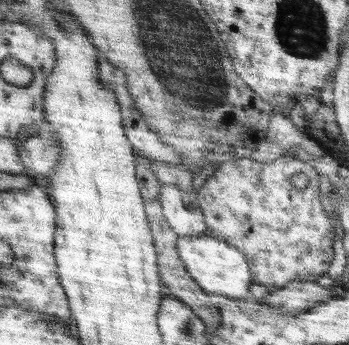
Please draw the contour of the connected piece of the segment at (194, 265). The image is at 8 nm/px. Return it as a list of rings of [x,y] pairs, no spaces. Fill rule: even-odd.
[[[180,235],[176,239],[176,250],[180,260],[184,262],[186,270],[192,276],[192,279],[207,293],[224,295],[228,299],[247,299],[251,298],[250,285],[253,283],[250,263],[246,256],[232,244],[224,240],[216,239],[208,235]]]

